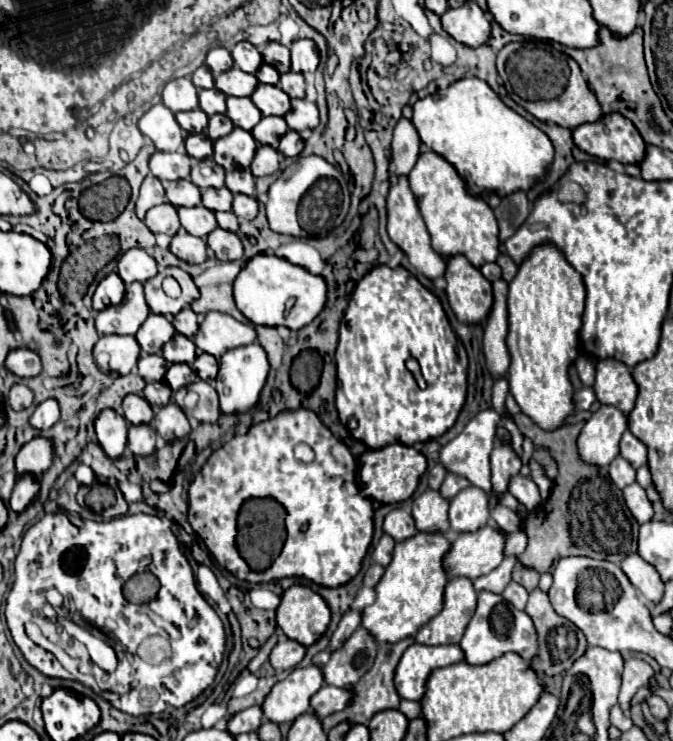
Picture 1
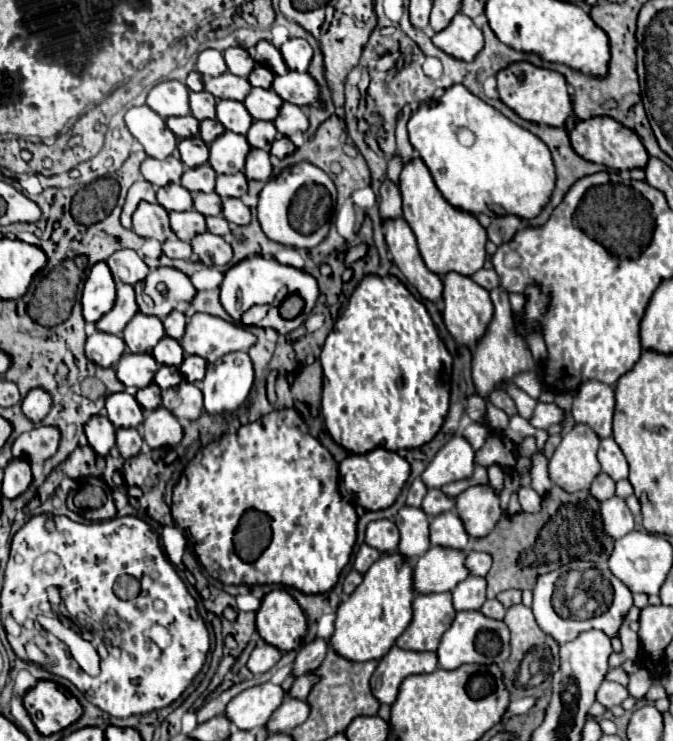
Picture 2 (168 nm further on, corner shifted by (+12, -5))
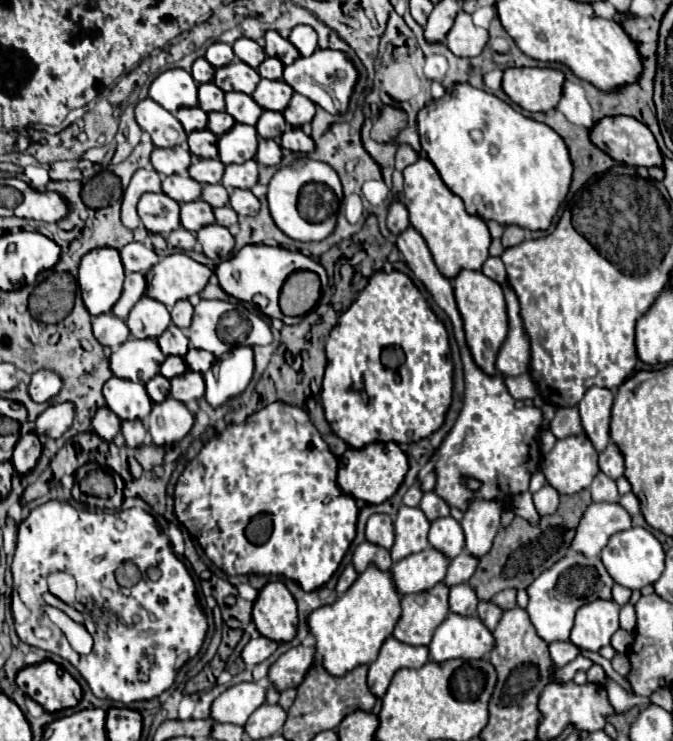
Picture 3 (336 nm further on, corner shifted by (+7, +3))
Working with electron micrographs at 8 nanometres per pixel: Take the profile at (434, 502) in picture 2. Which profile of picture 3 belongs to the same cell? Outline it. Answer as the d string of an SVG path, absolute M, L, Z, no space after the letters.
M435 492L423 494L419 508L425 512L425 516L427 516L429 522L433 522L433 520L437 520L437 518L443 518L443 516L449 516L449 506L447 506L447 502L445 502L443 498L439 498Z

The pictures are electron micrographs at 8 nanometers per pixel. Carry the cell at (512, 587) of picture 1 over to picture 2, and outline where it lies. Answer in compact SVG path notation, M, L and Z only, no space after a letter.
M496 598L486 600L484 606L480 608L480 612L486 614L486 616L490 616L490 618L496 618L496 620L502 620L502 618L506 616L506 608L504 608L504 604L500 604L500 600L496 600Z

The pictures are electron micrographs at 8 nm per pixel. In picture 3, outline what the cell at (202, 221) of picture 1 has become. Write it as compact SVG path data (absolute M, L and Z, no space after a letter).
M193 200L187 204L181 204L181 226L189 232L197 234L203 226L209 226L215 222L213 208L205 200Z

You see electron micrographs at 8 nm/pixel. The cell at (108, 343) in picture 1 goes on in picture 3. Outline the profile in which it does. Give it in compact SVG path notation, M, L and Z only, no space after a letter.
M105 312L93 318L93 334L103 346L109 346L109 348L115 348L131 338L131 332L125 320L113 316L113 312Z

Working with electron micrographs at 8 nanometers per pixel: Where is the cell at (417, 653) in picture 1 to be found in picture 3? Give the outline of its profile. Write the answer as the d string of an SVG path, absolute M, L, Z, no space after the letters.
M391 636L383 642L377 660L369 664L367 686L377 698L381 698L387 692L391 678L399 668L421 668L427 660L429 652L425 646L403 644Z

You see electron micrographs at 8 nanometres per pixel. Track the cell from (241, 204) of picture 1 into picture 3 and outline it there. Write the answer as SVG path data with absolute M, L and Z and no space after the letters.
M233 190L229 204L239 216L255 216L261 206L251 190Z

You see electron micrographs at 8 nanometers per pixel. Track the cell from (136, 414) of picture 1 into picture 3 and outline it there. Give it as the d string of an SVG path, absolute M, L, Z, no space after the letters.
M115 376L105 382L103 396L107 400L107 406L121 420L143 420L153 408L153 400L149 400L149 394L145 392L143 384L121 380Z

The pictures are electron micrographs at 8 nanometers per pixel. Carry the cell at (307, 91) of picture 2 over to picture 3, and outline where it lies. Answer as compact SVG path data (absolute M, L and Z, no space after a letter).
M317 48L311 56L299 56L291 66L285 66L283 80L299 94L307 96L317 106L325 108L329 114L345 114L349 110L349 100L357 86L359 72L355 64L341 50Z

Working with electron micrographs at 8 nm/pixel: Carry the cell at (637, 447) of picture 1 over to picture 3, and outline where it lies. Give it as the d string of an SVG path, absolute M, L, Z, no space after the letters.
M613 442L599 454L599 470L603 474L607 474L609 478L613 478L613 480L623 476L623 472L625 472L623 456L621 456L619 448Z

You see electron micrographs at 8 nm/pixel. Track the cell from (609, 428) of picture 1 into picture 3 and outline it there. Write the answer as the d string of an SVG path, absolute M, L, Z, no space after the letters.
M585 434L557 440L555 448L543 456L543 474L559 494L575 494L589 488L599 472L597 452Z

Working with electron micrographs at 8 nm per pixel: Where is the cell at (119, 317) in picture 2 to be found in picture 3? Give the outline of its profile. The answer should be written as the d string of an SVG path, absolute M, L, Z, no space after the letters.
M129 272L129 274L125 276L123 294L121 294L121 298L117 300L117 304L113 306L113 314L125 320L127 314L129 314L129 310L135 306L135 302L145 294L145 290L147 290L147 282L145 282L143 274Z

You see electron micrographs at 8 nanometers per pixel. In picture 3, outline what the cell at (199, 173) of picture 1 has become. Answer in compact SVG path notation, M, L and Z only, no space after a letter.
M193 158L191 166L189 166L189 176L193 180L197 180L199 184L219 184L223 170L225 170L225 164L221 164L221 160L217 160L217 158L213 158L213 160Z

